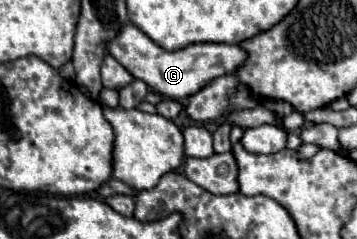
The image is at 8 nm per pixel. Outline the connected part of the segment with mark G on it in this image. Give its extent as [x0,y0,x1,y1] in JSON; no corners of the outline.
[106,22,246,100]

